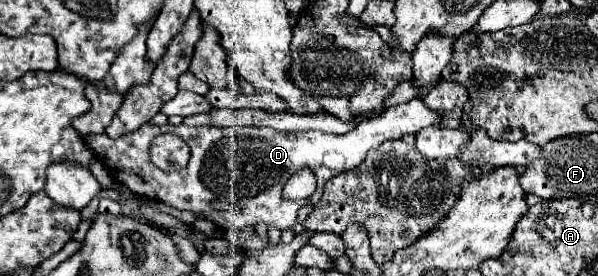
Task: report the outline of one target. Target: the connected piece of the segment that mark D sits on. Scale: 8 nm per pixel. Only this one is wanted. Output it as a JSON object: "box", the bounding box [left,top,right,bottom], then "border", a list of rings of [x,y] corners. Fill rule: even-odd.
{"box":[87,97,439,229],"border":[[[419,97],[411,99],[409,103],[401,103],[399,107],[389,107],[381,115],[357,123],[349,133],[333,135],[323,131],[275,131],[271,127],[235,127],[235,133],[239,137],[239,157],[229,157],[223,153],[225,149],[213,149],[213,147],[225,147],[219,145],[219,133],[221,129],[213,127],[187,127],[187,125],[143,125],[137,131],[123,135],[119,139],[107,139],[107,135],[95,135],[87,139],[87,145],[93,149],[93,153],[109,167],[111,177],[127,185],[131,191],[135,191],[141,197],[157,199],[167,205],[173,205],[175,209],[193,211],[209,221],[213,221],[219,229],[243,229],[249,225],[265,223],[275,225],[279,229],[291,229],[297,223],[297,209],[301,205],[315,205],[323,195],[323,185],[359,163],[363,163],[369,149],[379,147],[379,143],[387,139],[401,139],[405,133],[417,133],[423,127],[439,123],[439,115],[435,111],[429,111]],[[171,133],[181,137],[189,149],[191,159],[187,167],[179,171],[161,171],[151,161],[151,141],[157,135]],[[239,159],[239,165],[211,165],[213,161],[231,161]],[[301,169],[311,169],[317,177],[317,189],[311,197],[299,201],[299,199],[287,199],[283,197],[283,185]],[[213,199],[237,205],[237,213],[225,213],[225,211],[213,211],[209,203]]]}

